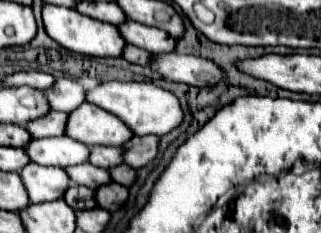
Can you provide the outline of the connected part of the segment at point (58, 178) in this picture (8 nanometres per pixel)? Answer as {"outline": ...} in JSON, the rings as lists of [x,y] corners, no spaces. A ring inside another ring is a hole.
{"outline":[[[27,163],[27,167],[19,171],[19,177],[23,179],[31,203],[61,199],[69,187],[69,177],[61,167],[43,167]]]}

